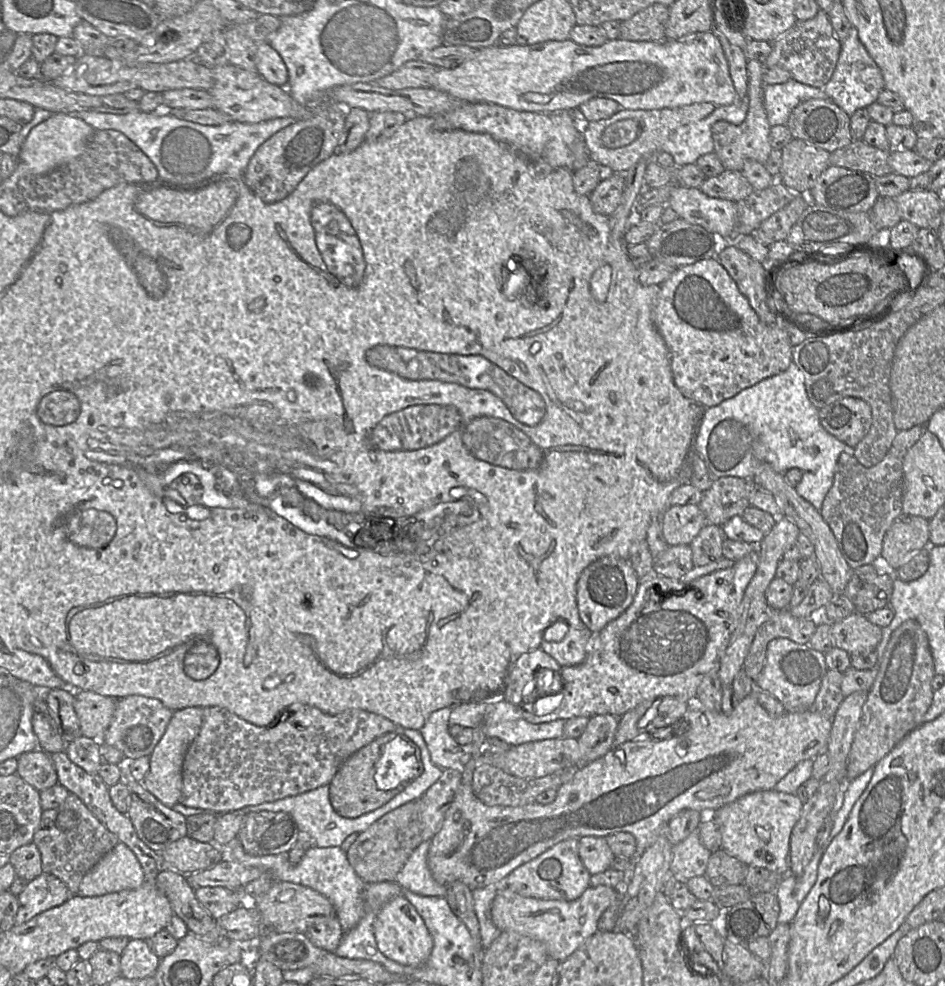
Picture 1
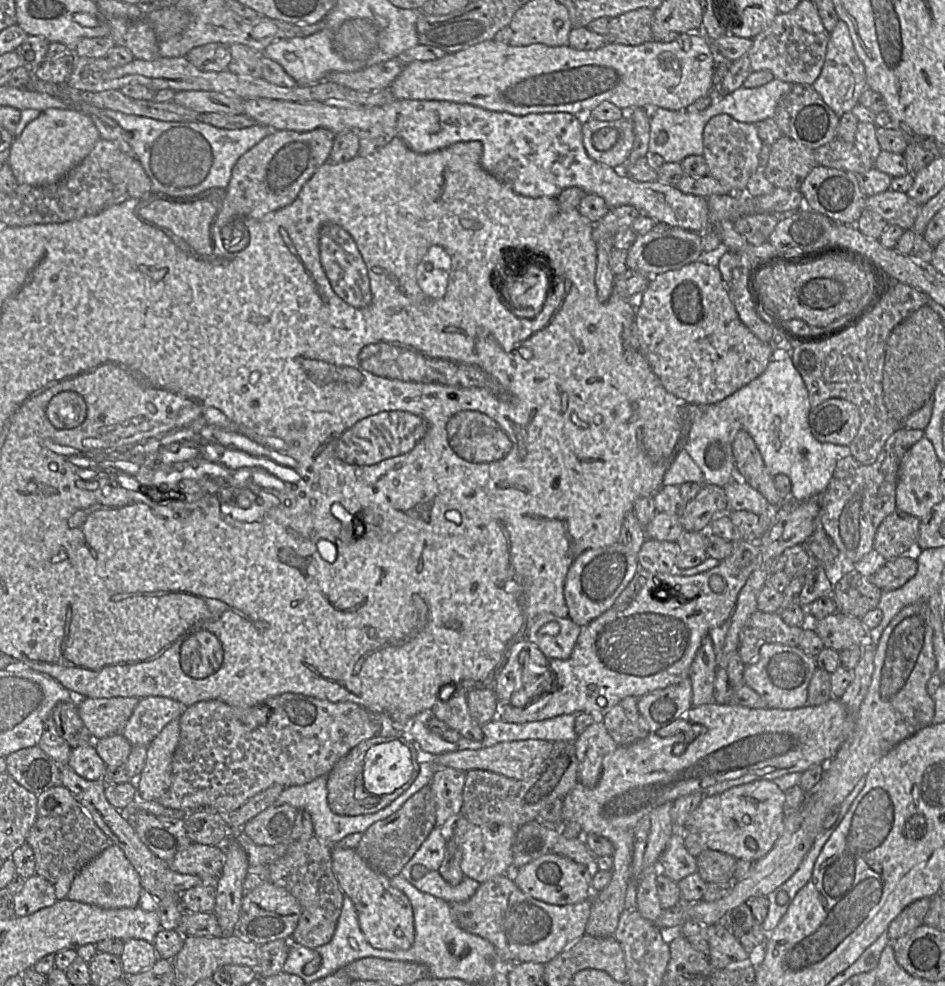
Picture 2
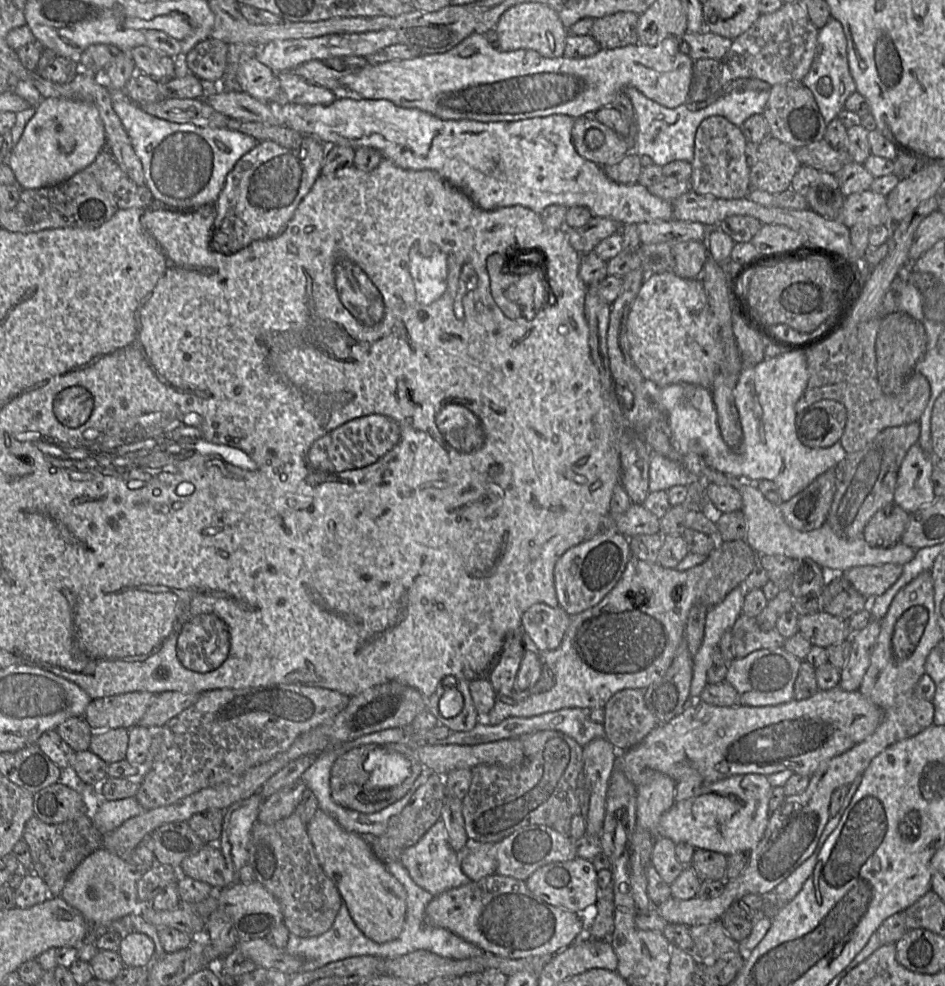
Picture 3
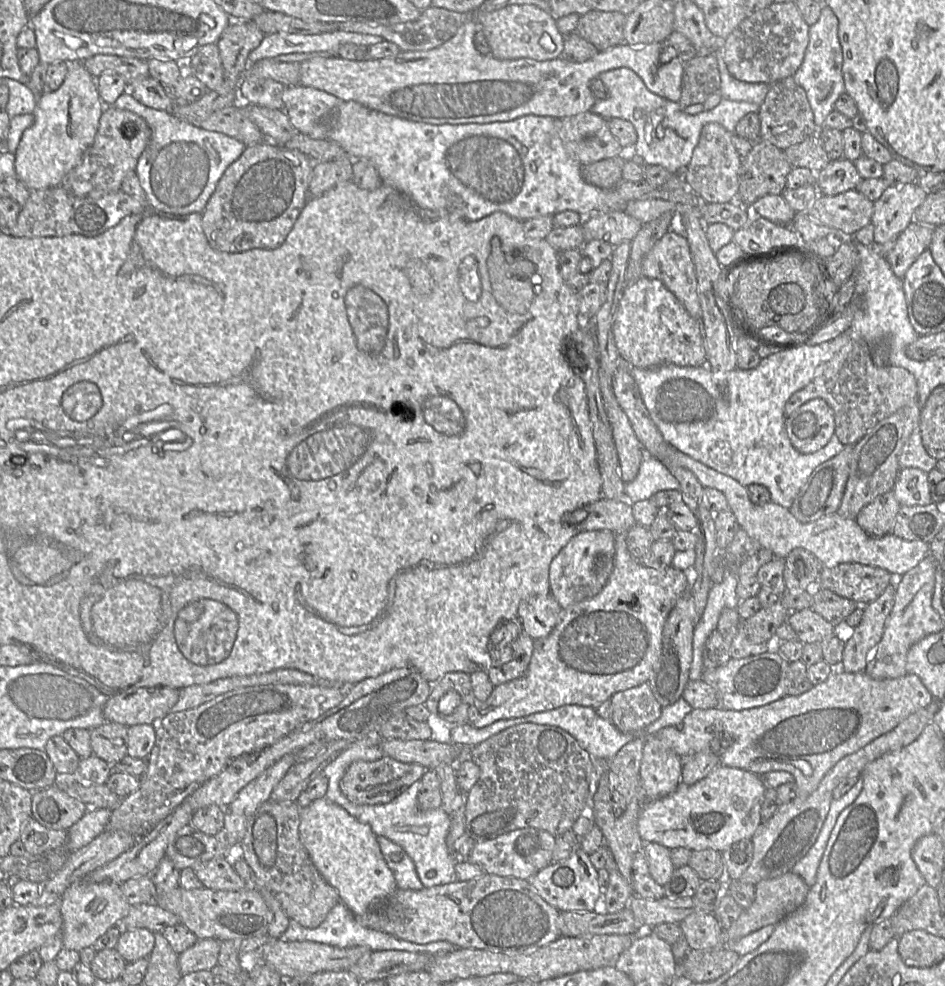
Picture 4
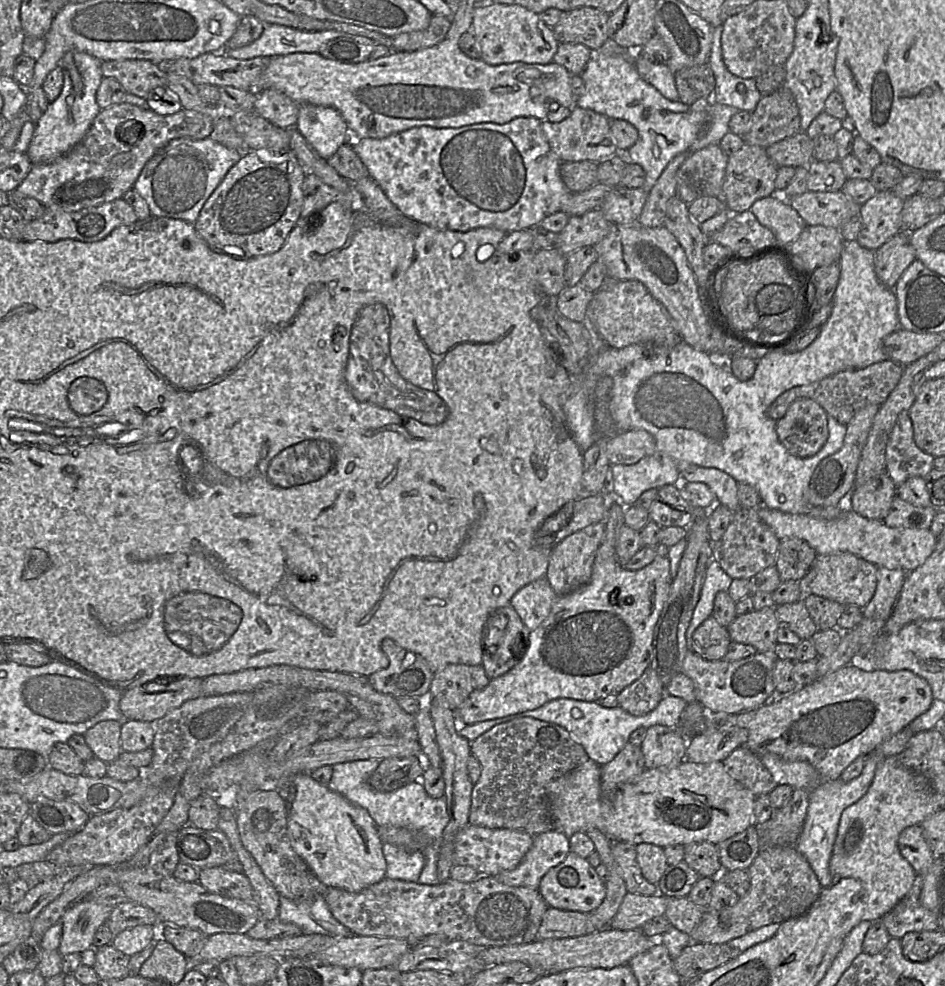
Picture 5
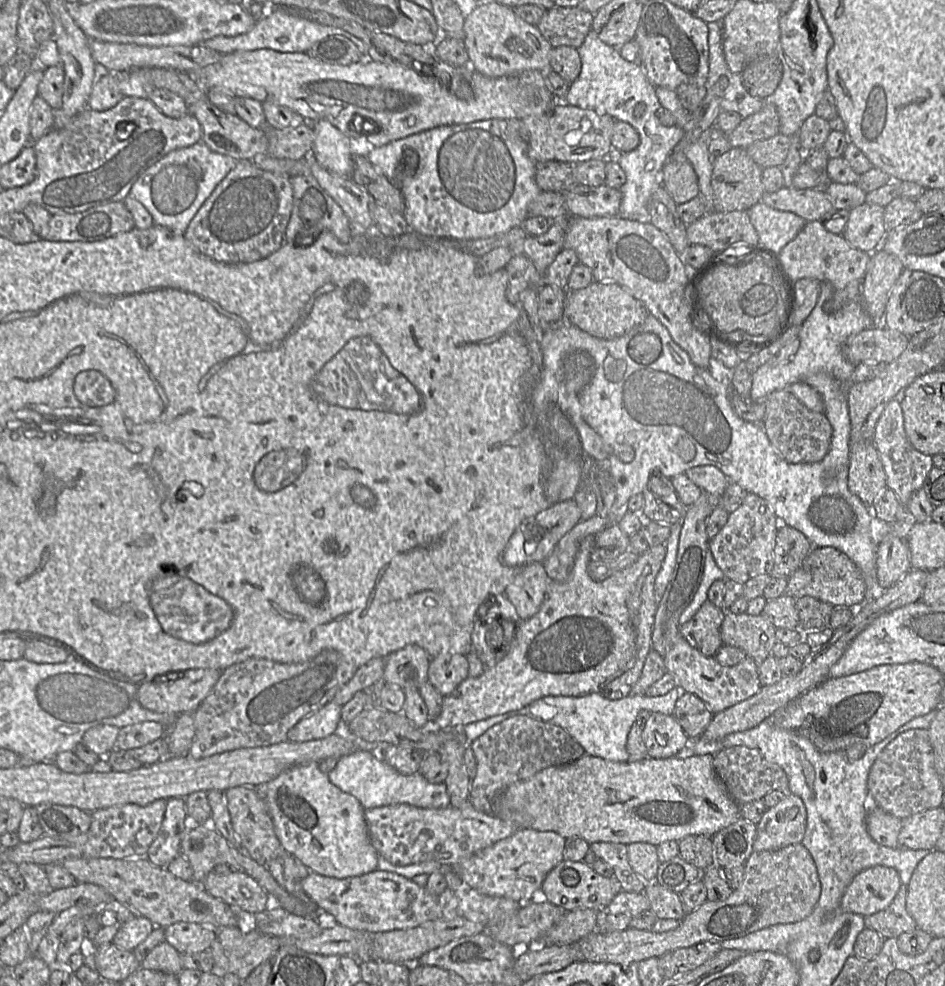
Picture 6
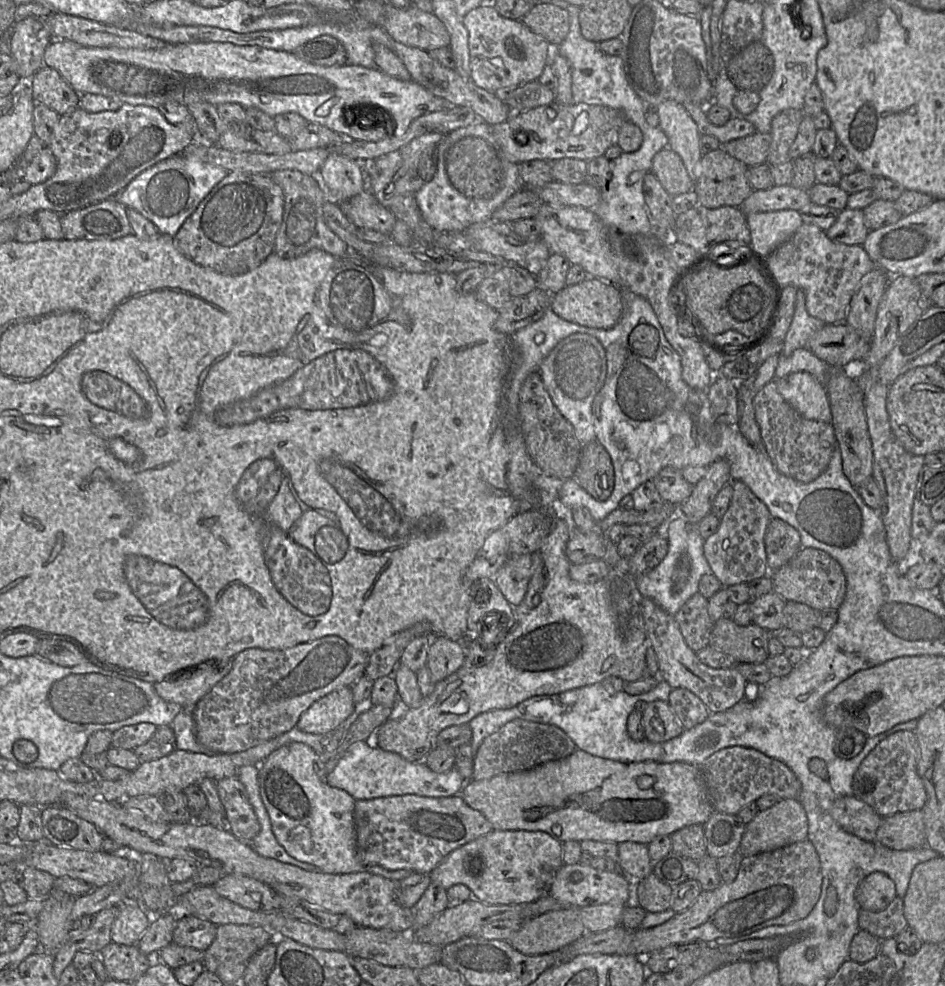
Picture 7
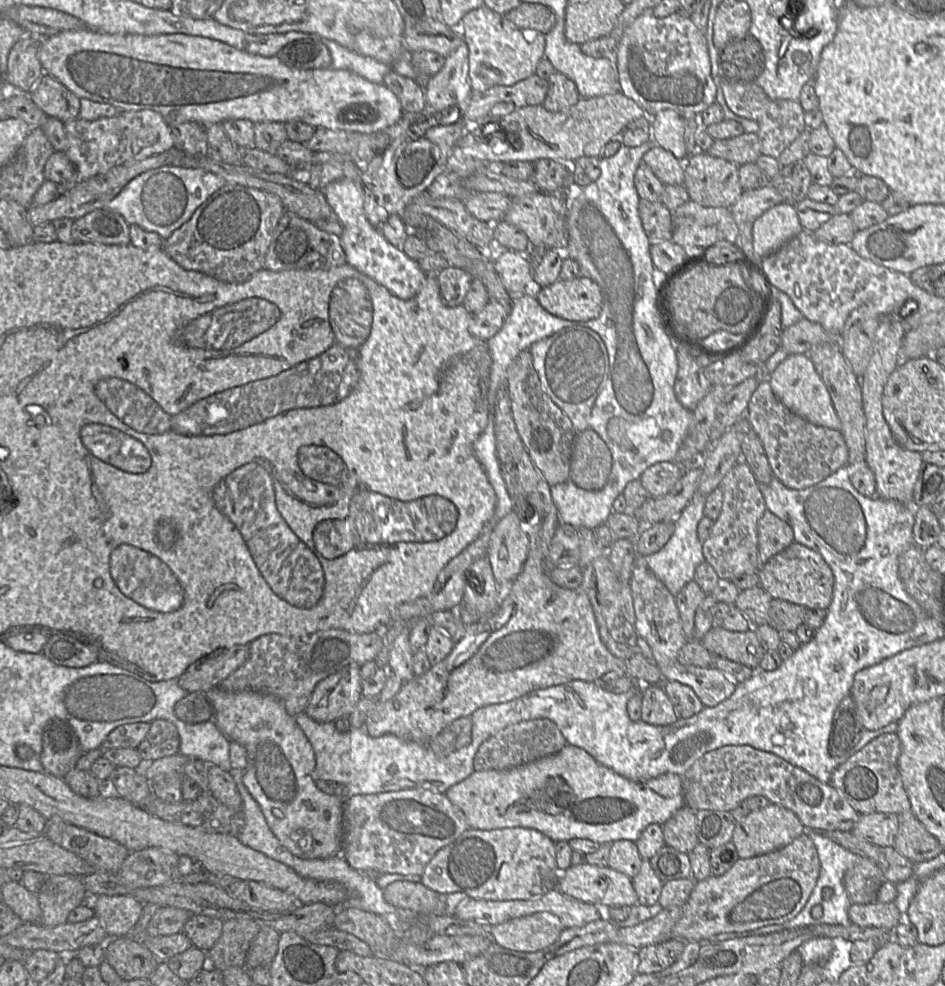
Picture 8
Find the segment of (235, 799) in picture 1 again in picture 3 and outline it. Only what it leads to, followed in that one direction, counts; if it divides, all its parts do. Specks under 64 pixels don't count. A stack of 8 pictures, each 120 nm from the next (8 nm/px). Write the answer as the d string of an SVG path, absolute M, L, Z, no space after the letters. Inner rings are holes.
M300 684L221 688L203 692L192 706L159 729L162 746L151 767L143 770L135 798L149 811L173 804L201 789L236 781L251 767L269 761L287 750L302 733L331 722L348 705L349 699L337 691Z

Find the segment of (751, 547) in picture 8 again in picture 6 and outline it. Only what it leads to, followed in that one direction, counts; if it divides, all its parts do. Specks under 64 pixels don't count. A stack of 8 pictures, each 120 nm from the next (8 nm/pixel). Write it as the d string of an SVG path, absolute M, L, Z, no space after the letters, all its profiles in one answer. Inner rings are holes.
M748 492L739 508L729 514L723 528L708 542L709 550L727 580L744 584L760 575L772 575L779 525L780 521L770 503Z

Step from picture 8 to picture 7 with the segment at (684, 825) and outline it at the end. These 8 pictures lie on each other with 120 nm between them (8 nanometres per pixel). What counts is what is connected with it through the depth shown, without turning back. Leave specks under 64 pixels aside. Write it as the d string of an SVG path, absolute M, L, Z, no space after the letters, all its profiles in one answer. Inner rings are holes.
M693 824L683 827L670 835L674 853L699 861L706 854L706 837L703 825Z

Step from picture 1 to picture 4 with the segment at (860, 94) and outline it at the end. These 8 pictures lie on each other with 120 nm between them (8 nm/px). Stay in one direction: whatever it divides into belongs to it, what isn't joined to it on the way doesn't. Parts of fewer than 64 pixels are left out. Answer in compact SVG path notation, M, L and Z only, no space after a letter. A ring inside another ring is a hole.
M823 4L818 21L809 27L809 42L801 66L793 75L796 84L804 89L818 128L827 115L834 110L834 103L845 93L842 75L843 54L838 38L838 19L833 11Z

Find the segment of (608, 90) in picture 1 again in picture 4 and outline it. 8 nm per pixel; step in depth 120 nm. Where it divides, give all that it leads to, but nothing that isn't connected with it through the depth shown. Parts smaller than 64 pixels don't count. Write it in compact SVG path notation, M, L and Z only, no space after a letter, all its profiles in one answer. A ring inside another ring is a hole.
M469 19L457 33L443 45L427 51L404 51L396 56L377 60L352 61L336 56L314 57L300 66L300 85L323 90L341 99L343 102L356 101L369 109L383 112L416 122L429 124L488 124L508 122L526 115L549 116L557 119L572 117L589 111L597 99L590 90L591 80L602 72L626 67L636 73L646 88L652 93L672 102L681 97L683 64L679 59L665 64L659 60L662 43L631 46L621 43L598 52L582 63L572 63L560 57L536 61L530 58L497 59L493 55L480 54L474 45L474 36L478 30L474 19Z

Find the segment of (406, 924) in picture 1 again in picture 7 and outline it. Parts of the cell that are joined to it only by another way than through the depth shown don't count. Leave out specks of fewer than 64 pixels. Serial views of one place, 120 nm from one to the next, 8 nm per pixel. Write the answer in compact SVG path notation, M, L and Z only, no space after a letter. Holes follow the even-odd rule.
M301 742L288 743L273 751L258 767L259 790L278 843L298 861L314 865L328 874L349 874L364 871L357 858L354 806L356 800L344 790L331 787L326 781L326 767L318 753Z

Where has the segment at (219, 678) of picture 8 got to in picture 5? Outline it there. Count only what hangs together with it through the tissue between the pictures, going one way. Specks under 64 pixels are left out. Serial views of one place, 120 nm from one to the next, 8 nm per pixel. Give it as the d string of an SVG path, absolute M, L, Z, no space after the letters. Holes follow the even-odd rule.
M203 678L149 681L122 693L119 708L127 720L153 722L184 702L201 697Z

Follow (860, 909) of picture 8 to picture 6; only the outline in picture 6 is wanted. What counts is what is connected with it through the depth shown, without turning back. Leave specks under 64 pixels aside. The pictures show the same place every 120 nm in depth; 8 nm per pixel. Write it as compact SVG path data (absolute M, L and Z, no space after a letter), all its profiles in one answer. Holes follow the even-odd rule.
M901 885L886 909L865 917L865 927L877 931L884 939L916 930L917 924L906 909L907 893L908 886Z

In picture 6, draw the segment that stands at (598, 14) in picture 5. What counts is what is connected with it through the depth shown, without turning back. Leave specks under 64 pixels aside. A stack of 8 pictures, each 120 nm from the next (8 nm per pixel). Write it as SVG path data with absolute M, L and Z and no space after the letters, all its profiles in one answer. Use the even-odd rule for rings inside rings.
M556 7L545 11L536 25L553 48L579 48L592 30L594 14L572 7Z

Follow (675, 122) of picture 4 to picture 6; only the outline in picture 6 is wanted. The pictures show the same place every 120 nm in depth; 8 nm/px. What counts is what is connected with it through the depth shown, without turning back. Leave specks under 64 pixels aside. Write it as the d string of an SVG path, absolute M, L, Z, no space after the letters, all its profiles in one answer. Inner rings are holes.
M592 30L577 51L581 59L581 71L570 84L564 100L569 105L627 122L637 130L639 145L632 151L622 153L618 161L625 172L626 182L619 188L622 200L617 216L648 221L648 202L654 188L660 183L661 170L686 132L677 125L665 126L660 122L657 111L663 107L655 87L648 81L640 64L622 58L616 48L603 43Z

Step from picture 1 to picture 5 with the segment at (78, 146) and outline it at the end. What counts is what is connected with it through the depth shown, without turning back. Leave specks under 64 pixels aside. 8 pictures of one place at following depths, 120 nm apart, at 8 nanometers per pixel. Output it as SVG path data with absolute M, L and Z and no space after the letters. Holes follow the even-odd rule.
M70 50L63 56L63 87L58 98L49 103L47 110L35 124L35 130L26 154L32 164L51 162L68 153L86 135L94 118L101 111L96 103L96 92L103 79L102 61L92 55Z

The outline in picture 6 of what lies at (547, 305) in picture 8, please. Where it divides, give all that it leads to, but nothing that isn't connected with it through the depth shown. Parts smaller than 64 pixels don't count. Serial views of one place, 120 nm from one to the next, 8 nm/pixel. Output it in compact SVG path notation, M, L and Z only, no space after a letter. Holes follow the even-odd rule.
M593 281L579 290L568 290L564 304L565 321L593 336L614 339L640 325L649 314L647 308L616 282Z

